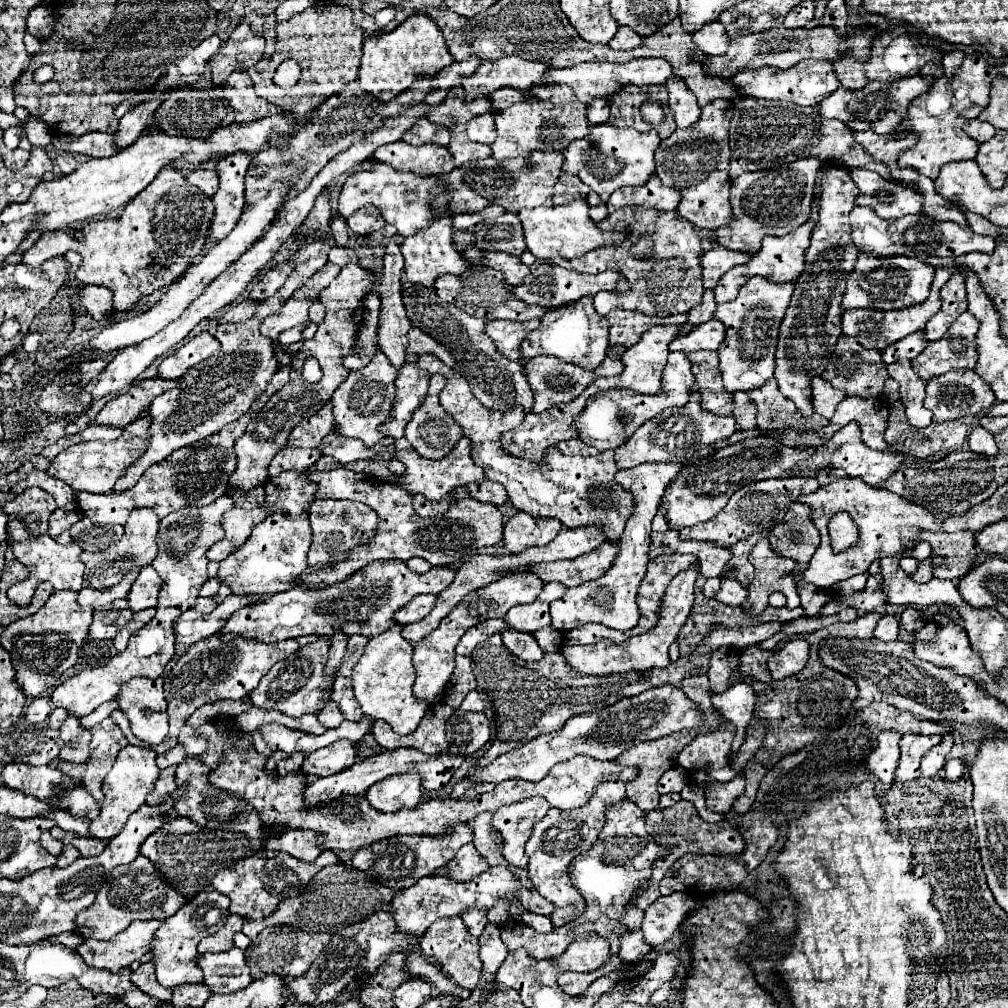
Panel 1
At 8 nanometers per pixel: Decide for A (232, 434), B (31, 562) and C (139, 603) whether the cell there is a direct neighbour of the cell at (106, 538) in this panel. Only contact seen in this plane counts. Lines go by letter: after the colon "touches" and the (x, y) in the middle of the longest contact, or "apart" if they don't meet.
A: touches (101, 524)
B: touches (77, 545)
C: apart

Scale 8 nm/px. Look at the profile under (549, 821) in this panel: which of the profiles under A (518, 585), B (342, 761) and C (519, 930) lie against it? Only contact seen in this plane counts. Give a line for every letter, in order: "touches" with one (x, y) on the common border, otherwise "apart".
A: apart
B: apart
C: touches (582, 854)

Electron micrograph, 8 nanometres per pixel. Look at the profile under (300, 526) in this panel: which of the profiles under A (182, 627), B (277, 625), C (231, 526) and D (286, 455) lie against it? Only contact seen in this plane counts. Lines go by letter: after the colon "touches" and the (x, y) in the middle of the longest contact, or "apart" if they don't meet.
A: touches (244, 596)
B: touches (278, 593)
C: touches (251, 532)
D: touches (289, 469)

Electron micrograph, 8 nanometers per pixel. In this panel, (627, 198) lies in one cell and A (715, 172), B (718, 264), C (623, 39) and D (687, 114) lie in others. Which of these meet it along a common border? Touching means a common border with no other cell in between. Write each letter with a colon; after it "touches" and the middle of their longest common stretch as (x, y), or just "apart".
A: touches (670, 187)
B: apart
C: apart
D: apart

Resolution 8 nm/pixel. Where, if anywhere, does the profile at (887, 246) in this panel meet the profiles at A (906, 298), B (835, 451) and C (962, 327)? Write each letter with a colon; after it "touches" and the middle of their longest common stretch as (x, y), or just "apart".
A: touches (892, 255)
B: apart
C: apart

